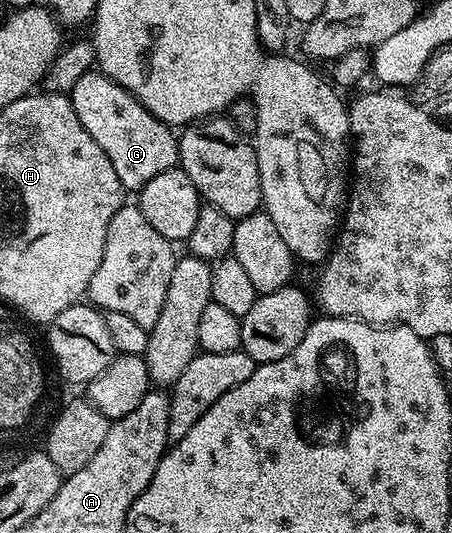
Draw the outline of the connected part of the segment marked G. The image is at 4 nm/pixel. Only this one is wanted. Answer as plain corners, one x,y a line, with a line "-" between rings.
89,72
81,76
68,97
88,136
92,136
92,140
104,148
104,156
112,160
112,168
116,168
116,176
120,176
123,191
140,192
148,180
179,165
175,131
156,120
156,116
152,116
152,112
148,112
148,108
144,108
136,96
129,94
105,74

